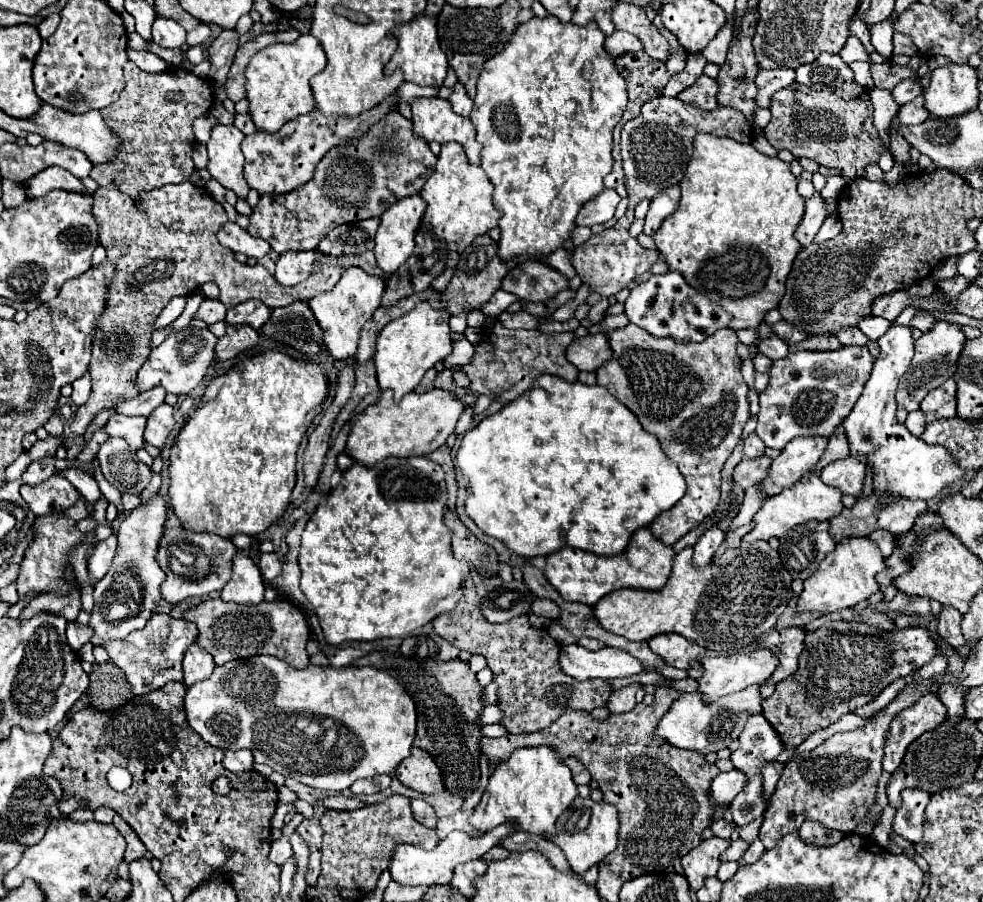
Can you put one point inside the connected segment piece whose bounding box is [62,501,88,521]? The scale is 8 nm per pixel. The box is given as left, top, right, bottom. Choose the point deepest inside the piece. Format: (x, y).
(78, 512)

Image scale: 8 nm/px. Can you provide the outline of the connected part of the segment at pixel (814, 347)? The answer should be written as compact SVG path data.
M818 335L818 337L808 337L796 345L790 347L790 351L836 351L842 345L838 343L838 337L826 337L826 335Z

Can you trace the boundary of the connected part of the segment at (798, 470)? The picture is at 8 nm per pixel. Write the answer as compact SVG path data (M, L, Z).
M818 437L792 439L772 461L766 479L760 483L766 497L776 495L780 489L790 487L804 473L808 473L822 457L826 445L828 439L818 439Z

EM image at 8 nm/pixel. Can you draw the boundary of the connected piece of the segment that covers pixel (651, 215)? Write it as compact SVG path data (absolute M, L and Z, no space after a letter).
M678 185L658 193L652 201L650 201L650 209L648 209L648 215L646 215L646 223L644 223L644 233L646 235L654 235L658 231L658 227L662 225L662 221L672 215L678 207L678 201L680 201L680 191L678 191Z

